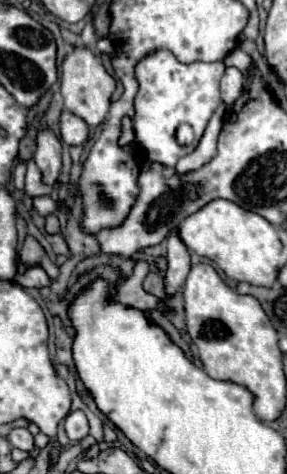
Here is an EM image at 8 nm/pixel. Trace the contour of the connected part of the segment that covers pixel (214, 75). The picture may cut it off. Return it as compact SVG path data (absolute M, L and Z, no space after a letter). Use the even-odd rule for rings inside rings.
M160 50L152 56L146 56L136 66L136 78L140 82L140 90L136 94L136 116L134 116L134 132L136 140L144 146L148 160L156 160L166 166L176 166L176 162L190 154L202 132L214 114L214 108L222 102L220 98L220 78L226 66L222 62L192 62L182 64L174 58L172 52ZM180 124L190 124L194 128L194 142L190 146L176 144L176 130Z

